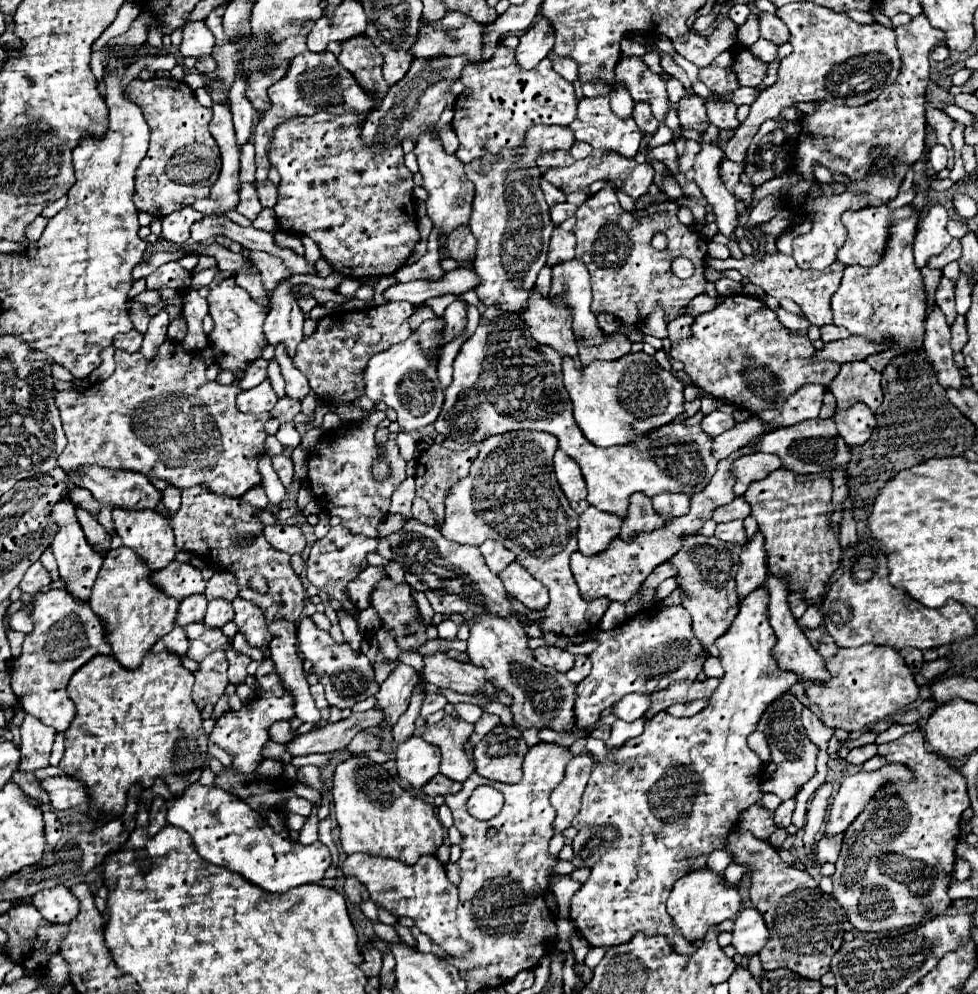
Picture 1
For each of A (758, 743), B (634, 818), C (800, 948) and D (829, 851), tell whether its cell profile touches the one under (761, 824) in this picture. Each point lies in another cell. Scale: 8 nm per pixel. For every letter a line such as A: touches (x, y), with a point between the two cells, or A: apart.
A: apart
B: touches (742, 812)
C: touches (751, 833)
D: apart

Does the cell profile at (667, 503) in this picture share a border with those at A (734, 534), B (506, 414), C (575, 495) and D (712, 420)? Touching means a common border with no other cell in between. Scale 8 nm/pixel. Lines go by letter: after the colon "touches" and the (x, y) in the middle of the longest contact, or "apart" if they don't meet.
A: apart
B: touches (671, 491)
C: apart
D: apart

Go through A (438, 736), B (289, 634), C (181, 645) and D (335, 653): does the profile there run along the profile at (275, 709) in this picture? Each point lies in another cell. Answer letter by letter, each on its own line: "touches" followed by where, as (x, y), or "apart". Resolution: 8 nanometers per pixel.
A: apart
B: touches (282, 687)
C: apart
D: apart

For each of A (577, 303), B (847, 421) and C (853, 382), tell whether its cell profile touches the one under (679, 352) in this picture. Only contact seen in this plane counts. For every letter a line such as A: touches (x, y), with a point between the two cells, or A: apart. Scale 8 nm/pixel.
A: apart
B: apart
C: touches (834, 376)

